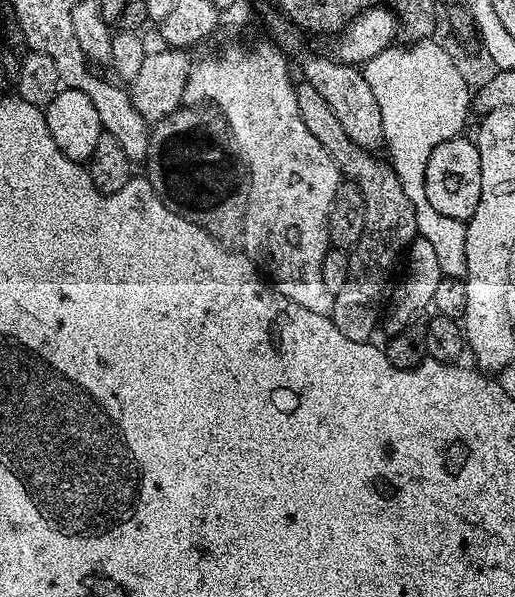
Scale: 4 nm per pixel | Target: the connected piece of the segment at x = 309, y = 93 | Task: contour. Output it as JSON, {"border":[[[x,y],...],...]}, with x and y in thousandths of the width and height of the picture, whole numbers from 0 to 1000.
{"border":[[[592,134],[577,139],[575,174],[583,181],[590,214],[598,214],[598,221],[621,235],[629,255],[645,261],[658,293],[695,312],[707,328],[707,389],[699,389],[699,402],[678,420],[676,469],[668,469],[668,482],[660,482],[660,489],[649,496],[645,531],[652,549],[660,549],[660,558],[676,563],[676,570],[715,573],[728,564],[726,551],[738,546],[746,526],[746,508],[753,499],[750,471],[757,466],[757,451],[771,432],[775,437],[783,430],[784,420],[812,392],[804,350],[792,328],[784,328],[784,315],[777,315],[777,302],[755,270],[742,266],[740,271],[726,265],[734,261],[720,253],[699,250],[668,221],[660,201],[652,201],[645,181],[637,181],[621,154],[614,154],[614,147]]]}

